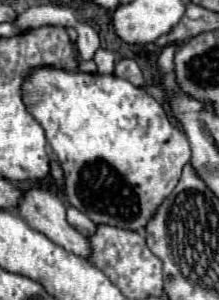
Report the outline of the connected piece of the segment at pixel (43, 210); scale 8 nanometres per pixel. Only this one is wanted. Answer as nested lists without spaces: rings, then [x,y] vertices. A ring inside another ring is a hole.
[[[32,188],[24,192],[16,210],[28,222],[30,228],[42,232],[68,252],[88,258],[90,254],[88,238],[76,232],[66,222],[66,206],[56,194],[42,188]]]

